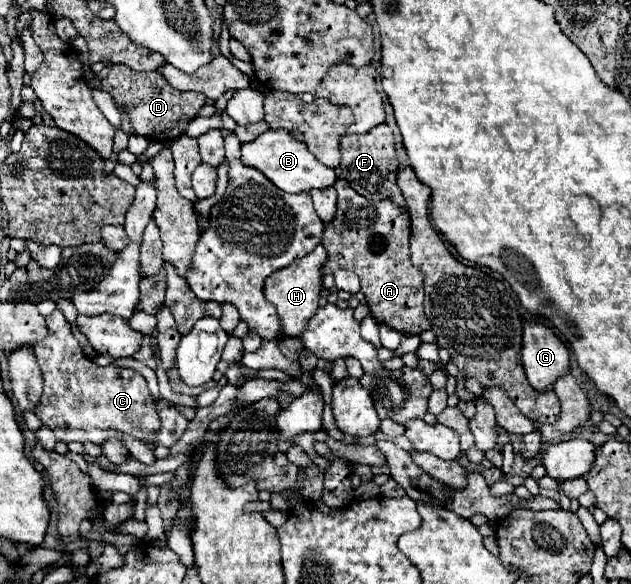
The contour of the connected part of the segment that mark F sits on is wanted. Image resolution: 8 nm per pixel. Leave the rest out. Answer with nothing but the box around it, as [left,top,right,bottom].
[339,124,405,208]

